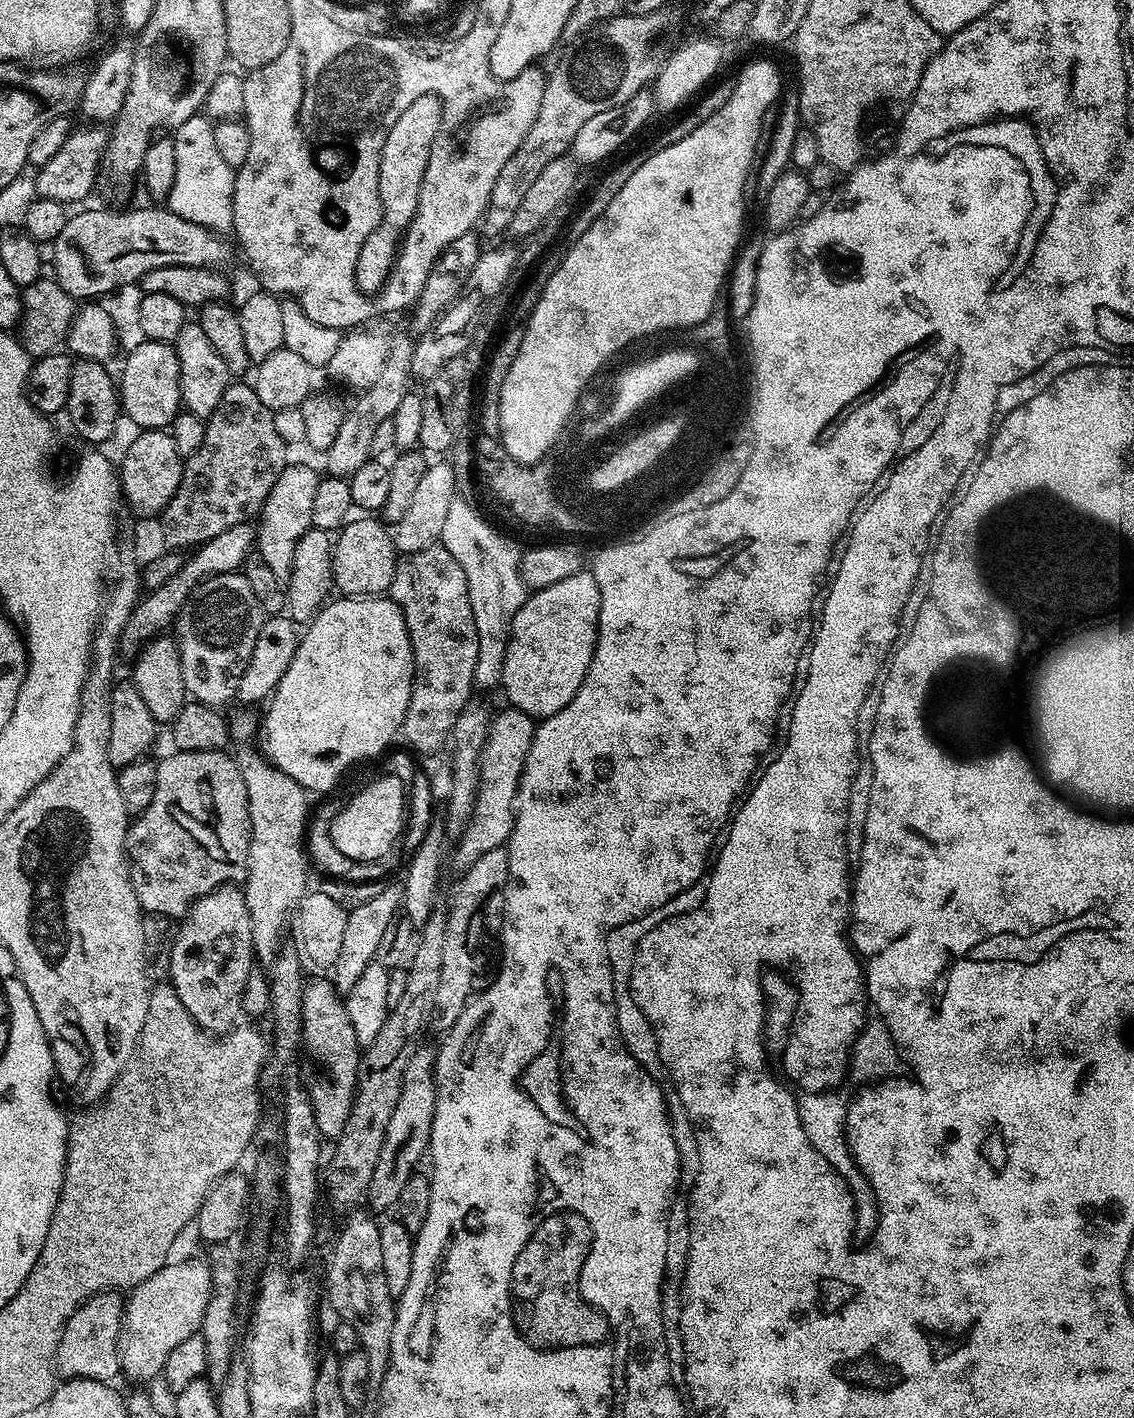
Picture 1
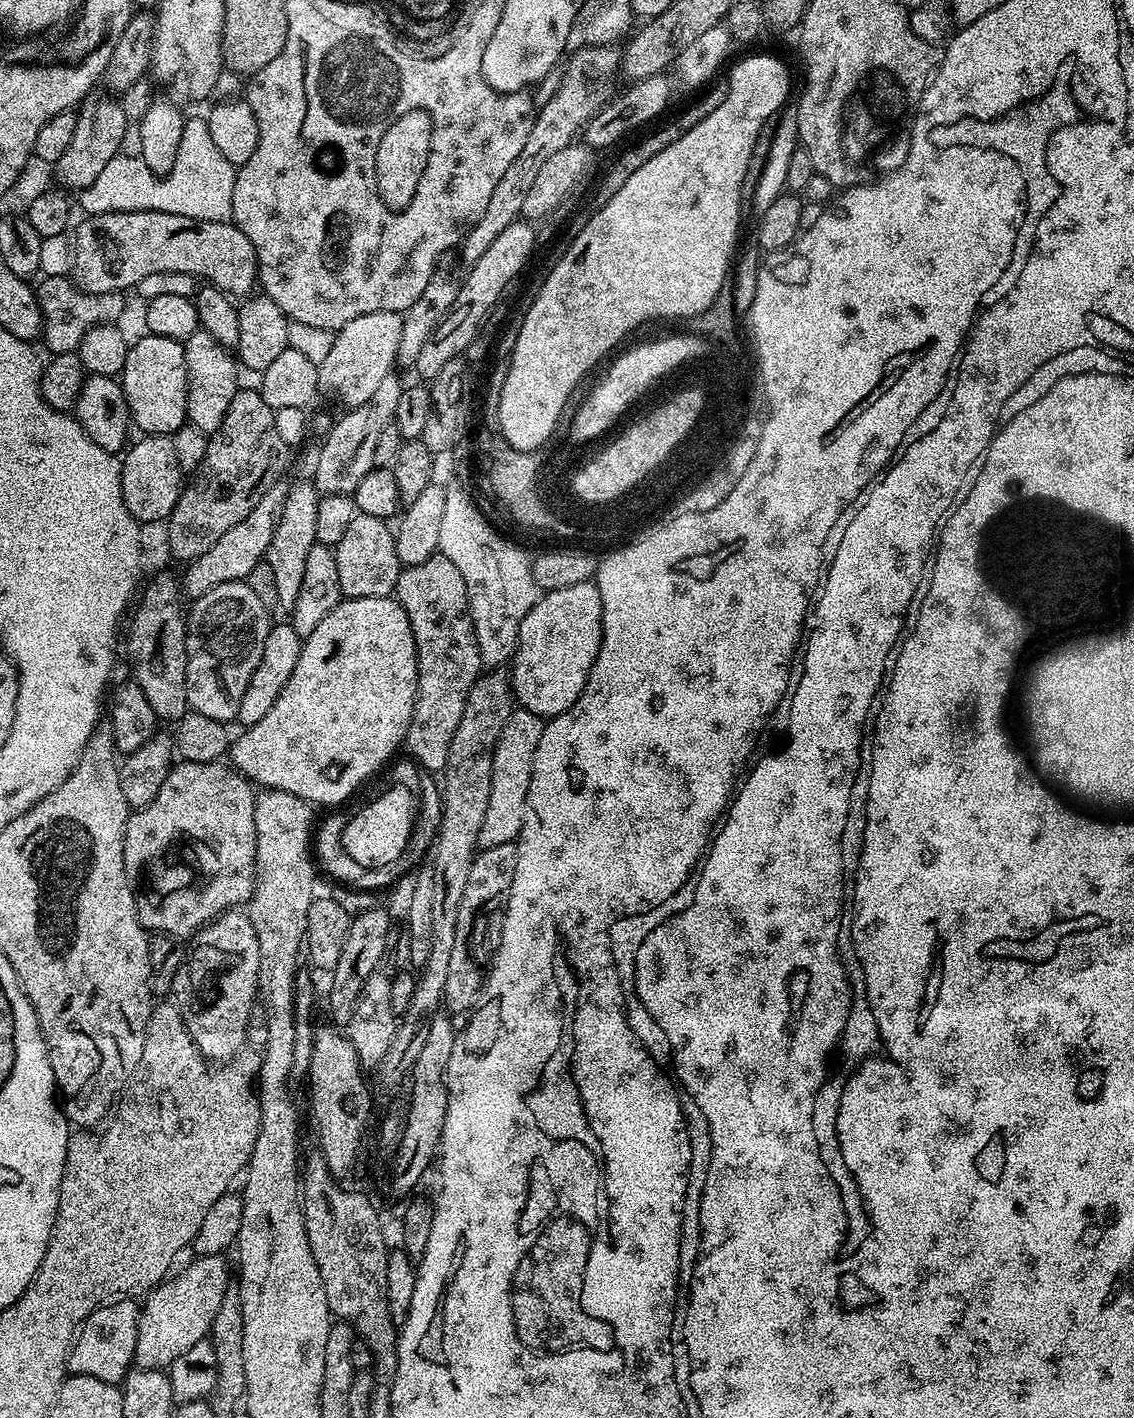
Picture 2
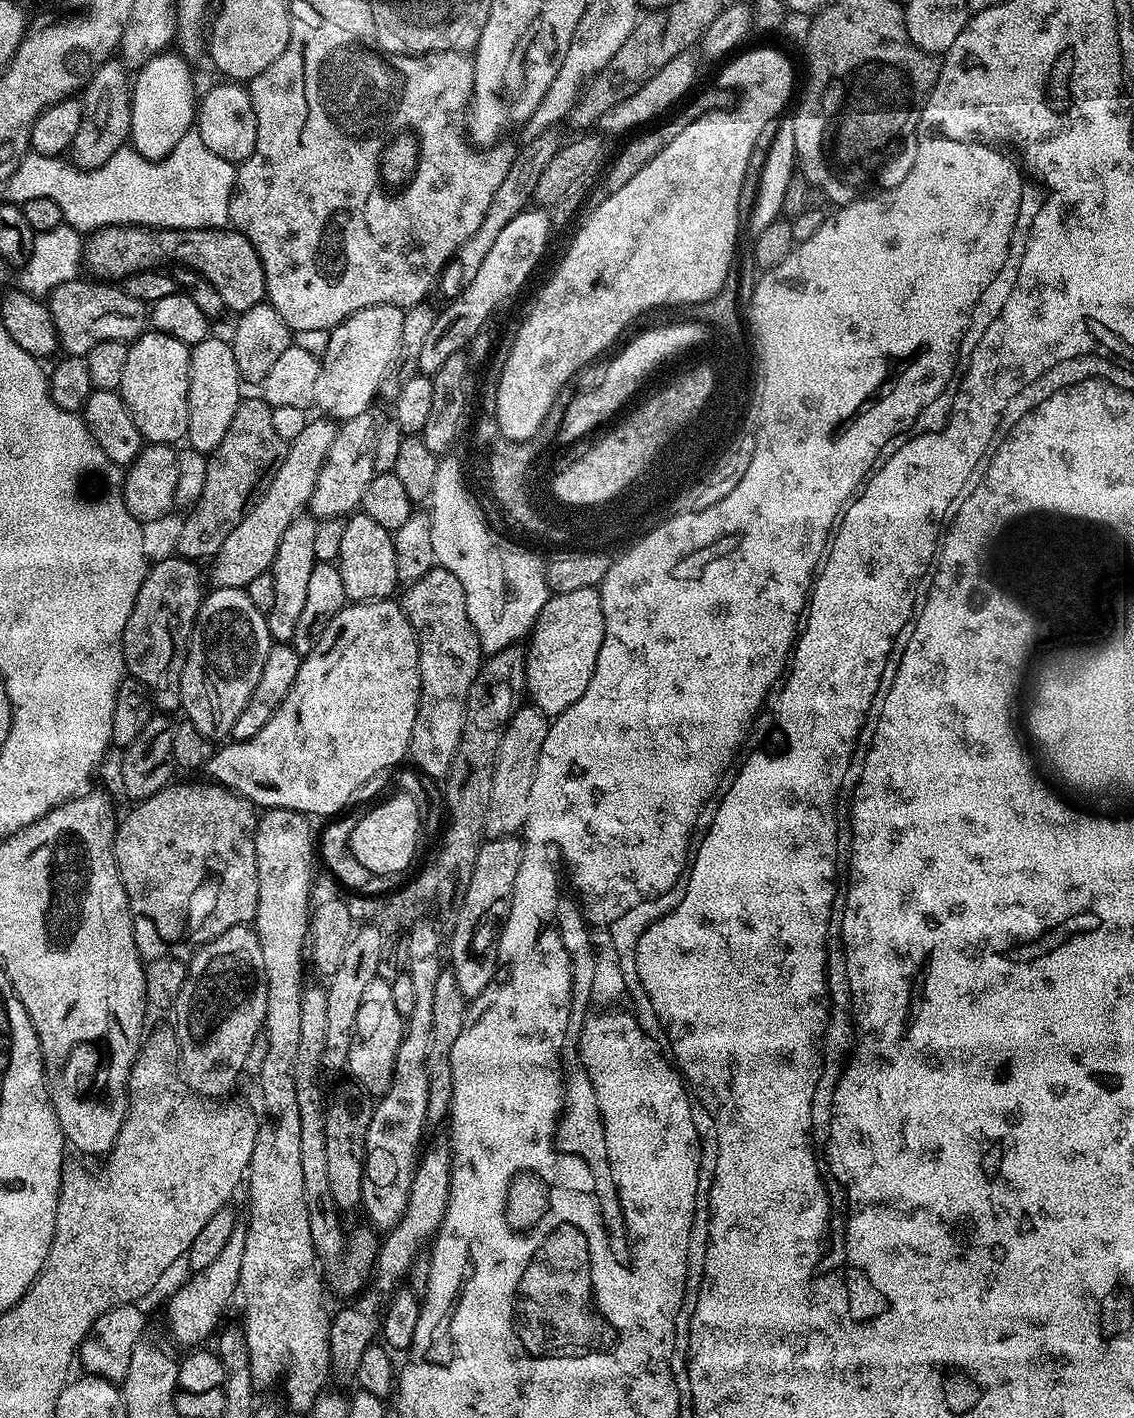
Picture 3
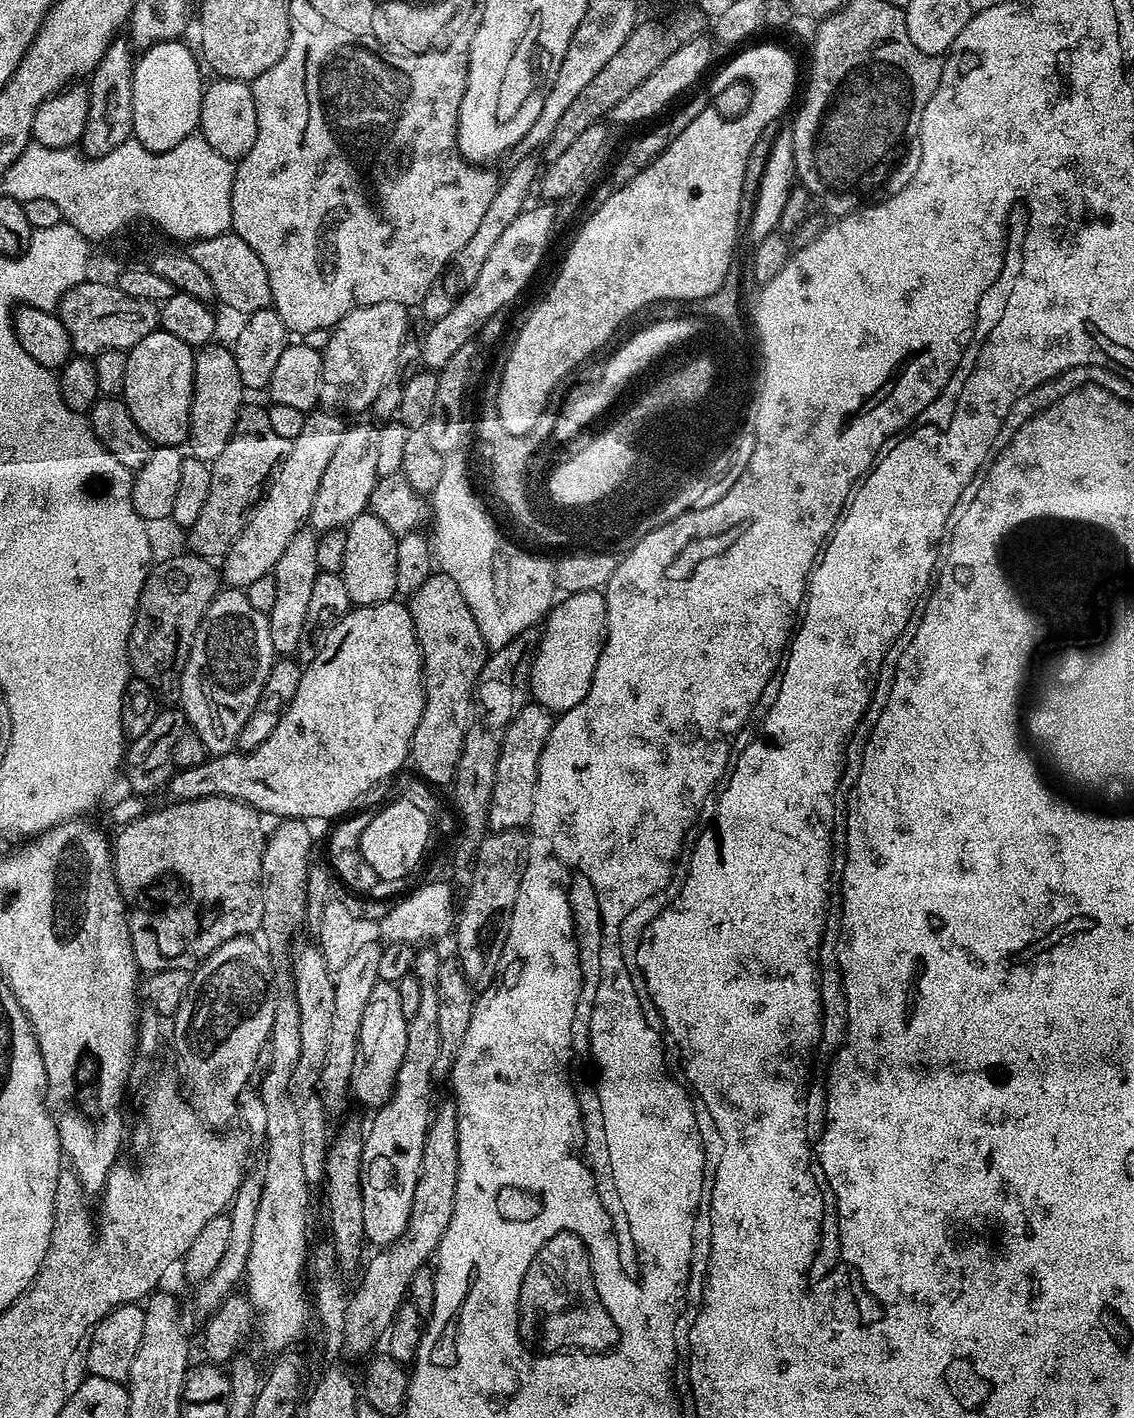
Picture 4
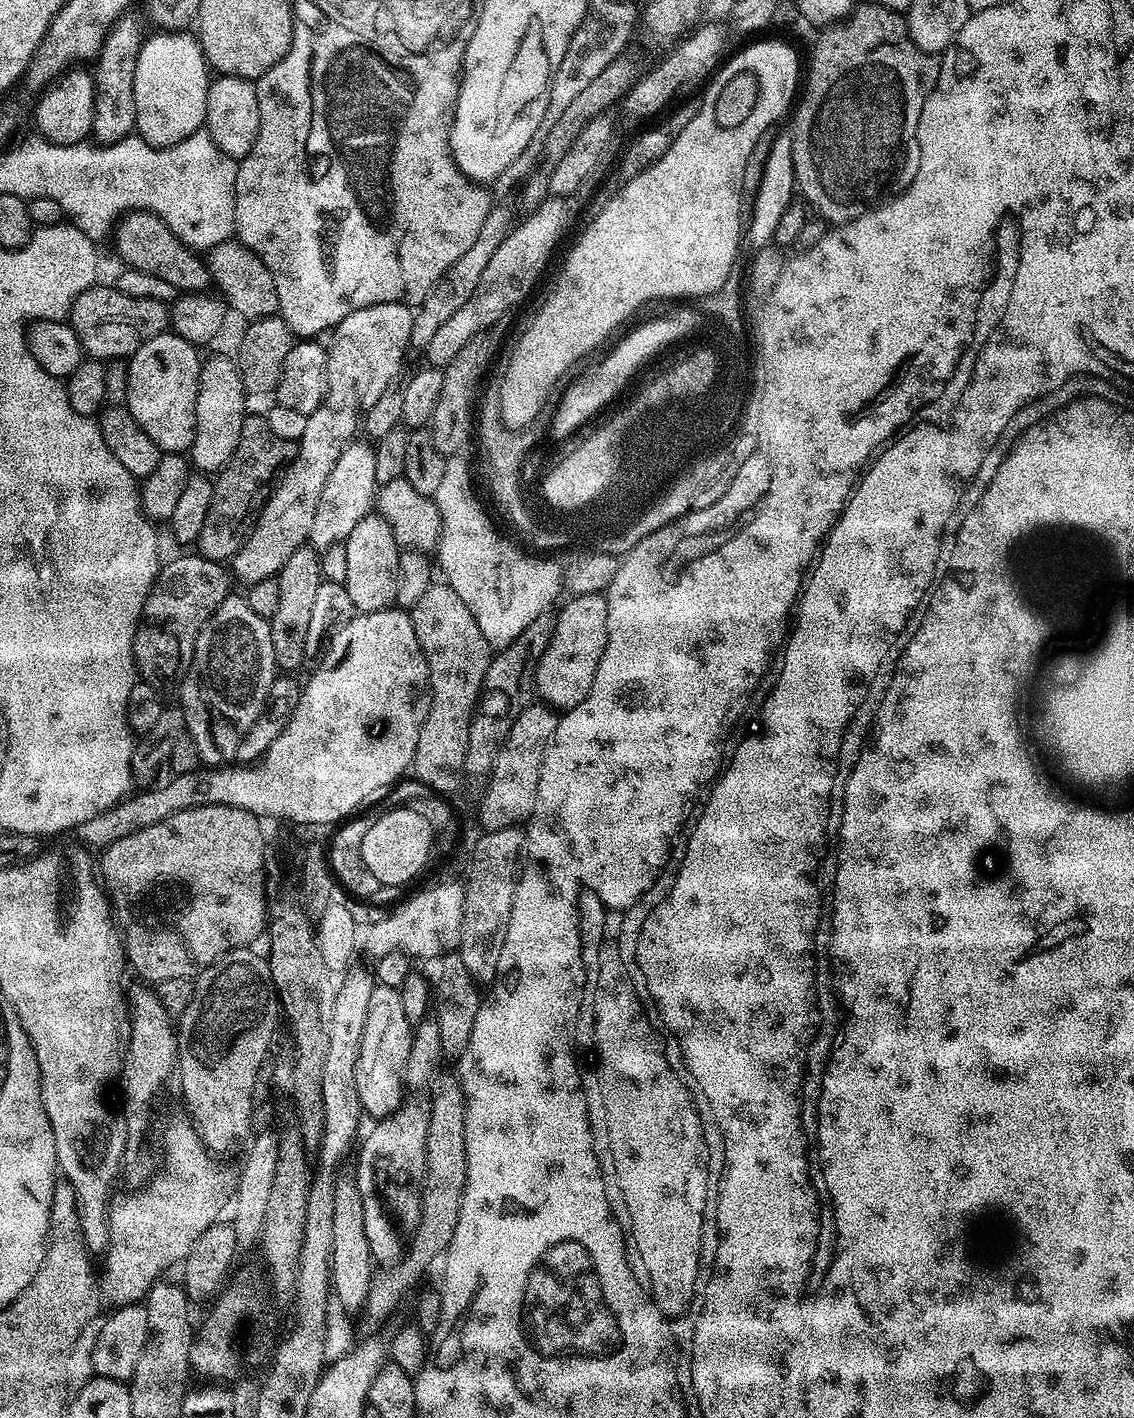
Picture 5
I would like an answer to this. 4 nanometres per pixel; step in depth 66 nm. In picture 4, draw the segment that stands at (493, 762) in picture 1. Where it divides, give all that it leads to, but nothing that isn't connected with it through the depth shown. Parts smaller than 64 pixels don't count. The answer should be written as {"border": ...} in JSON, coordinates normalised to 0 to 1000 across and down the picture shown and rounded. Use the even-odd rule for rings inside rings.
{"border":[[[472,495],[463,496],[450,509],[441,527],[437,551],[430,566],[430,583],[434,587],[459,585],[468,579],[474,537],[488,510],[488,503]]]}

